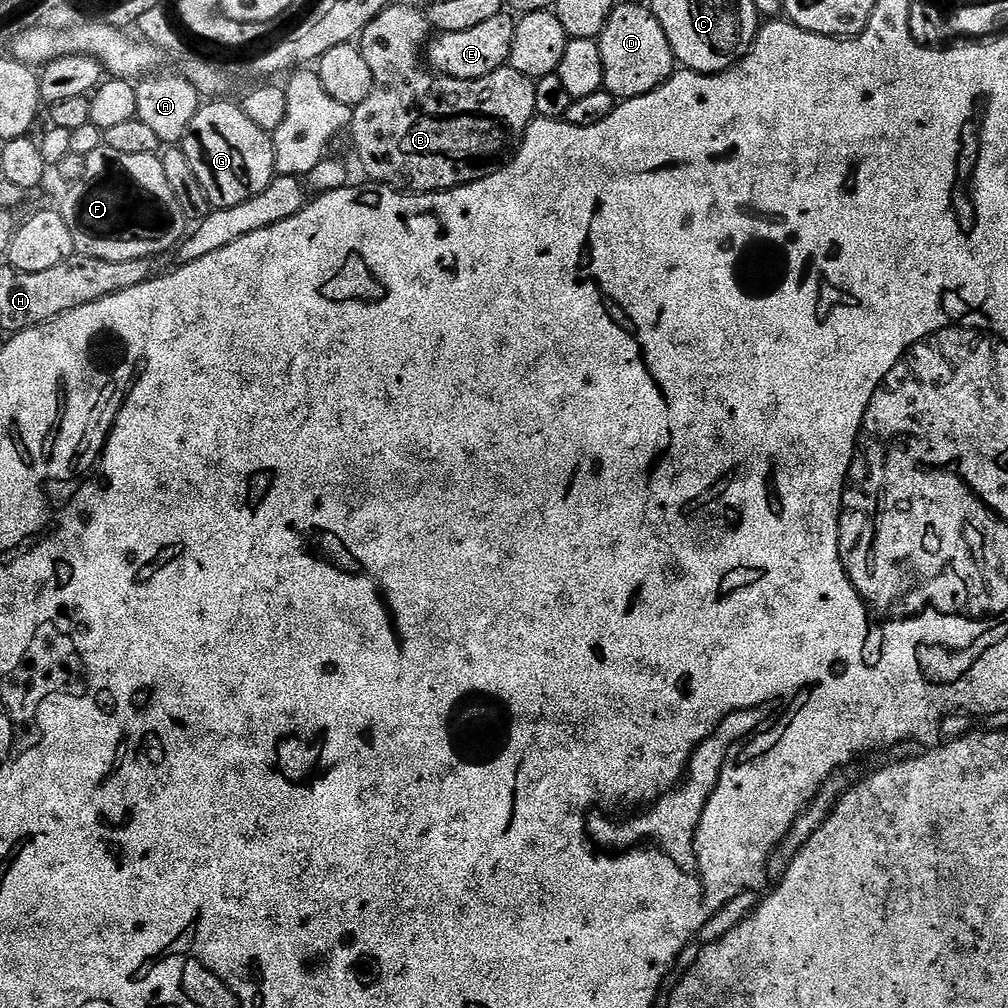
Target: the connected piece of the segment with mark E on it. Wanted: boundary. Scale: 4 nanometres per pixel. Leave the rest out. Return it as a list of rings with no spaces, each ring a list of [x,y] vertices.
[[[501,14],[489,18],[470,30],[442,32],[432,37],[426,44],[426,64],[433,72],[441,76],[458,78],[459,80],[477,80],[486,78],[486,74],[494,74],[494,70],[505,67],[510,58],[510,50],[514,46],[514,30],[516,20],[511,15]]]

